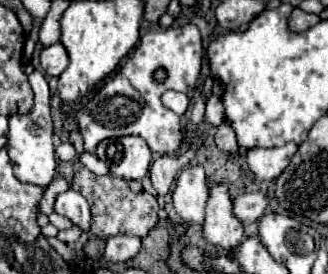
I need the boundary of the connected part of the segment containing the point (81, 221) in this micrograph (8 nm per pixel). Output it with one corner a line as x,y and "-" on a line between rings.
67,190
61,192
55,198
55,212
61,216
67,216
73,224
77,224
79,228
83,228
85,232
89,232
89,224
91,224
91,212
89,212
89,204
87,200
75,192
75,190

